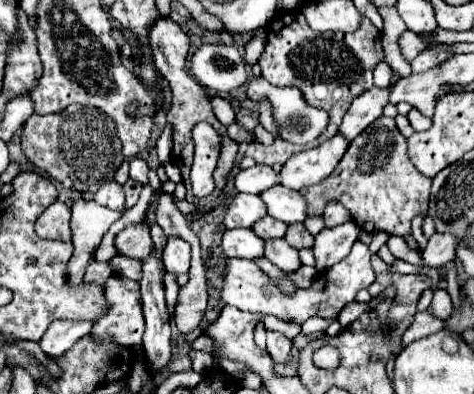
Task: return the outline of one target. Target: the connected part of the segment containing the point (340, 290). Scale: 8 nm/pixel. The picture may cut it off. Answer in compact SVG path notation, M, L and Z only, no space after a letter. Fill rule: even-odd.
M355 241L351 253L339 261L337 265L333 265L329 271L321 273L311 287L307 289L297 289L297 293L293 297L283 295L275 285L269 283L267 275L249 259L225 259L225 275L223 275L223 287L219 291L221 301L225 305L233 305L241 311L251 311L251 313L265 313L265 315L275 315L283 321L291 321L291 323L303 323L311 317L321 317L327 321L335 321L339 311L349 303L355 301L357 291L367 289L373 281L375 281L375 273L369 265L369 257L371 251L363 241Z

